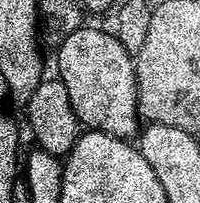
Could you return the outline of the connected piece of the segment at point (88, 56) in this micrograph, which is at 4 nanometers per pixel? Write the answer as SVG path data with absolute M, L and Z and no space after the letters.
M82 26L63 36L56 45L56 75L67 86L71 110L86 129L129 140L139 132L137 70L134 57L118 42L112 31Z

